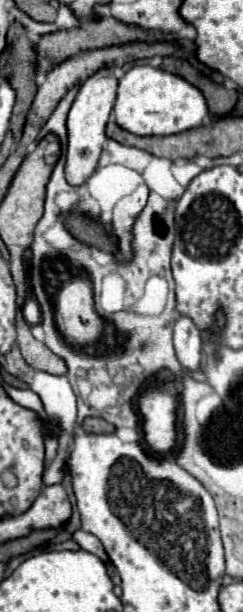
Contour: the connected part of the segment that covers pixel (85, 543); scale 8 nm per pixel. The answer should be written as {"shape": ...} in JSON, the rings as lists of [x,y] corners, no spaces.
{"shape":[[[76,530],[76,532],[74,532],[74,540],[76,540],[76,544],[78,544],[82,550],[96,554],[102,562],[108,562],[106,550],[104,550],[102,542],[100,542],[96,536],[92,536],[92,534],[84,532],[84,530]]]}

